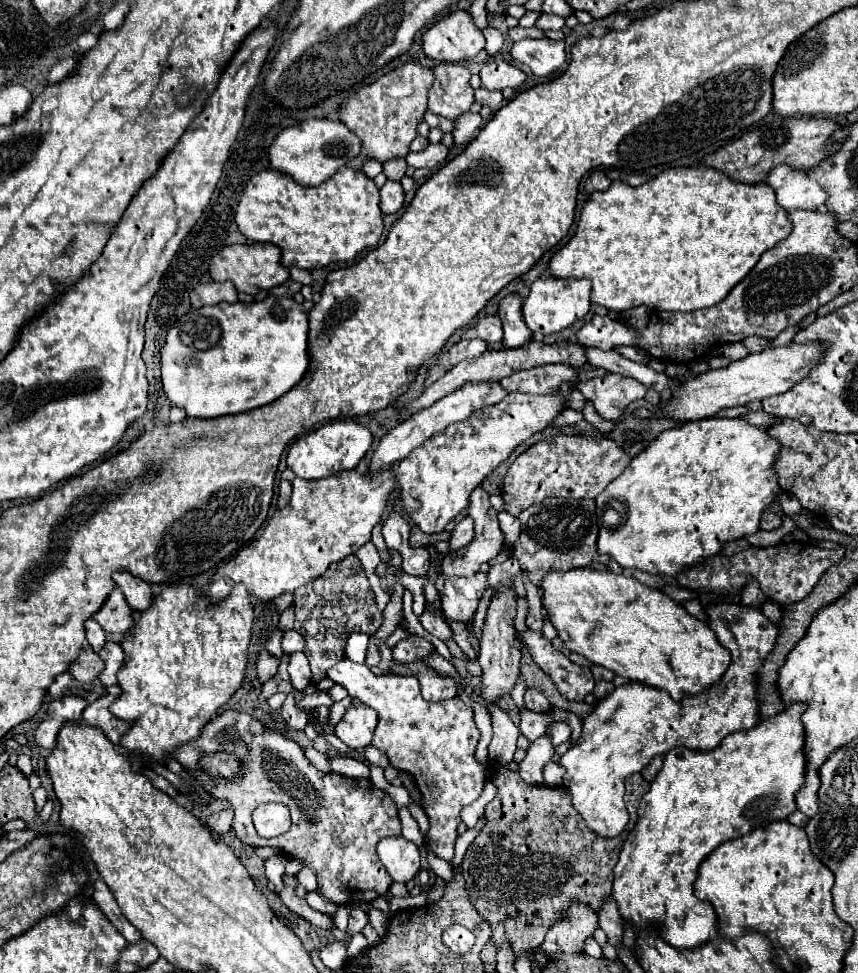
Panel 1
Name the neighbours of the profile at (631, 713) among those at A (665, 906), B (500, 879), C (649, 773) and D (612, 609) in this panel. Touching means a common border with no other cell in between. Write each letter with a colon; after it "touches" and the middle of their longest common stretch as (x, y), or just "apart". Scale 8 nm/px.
A: touches (711, 749)
B: touches (583, 818)
C: touches (651, 761)
D: touches (705, 688)

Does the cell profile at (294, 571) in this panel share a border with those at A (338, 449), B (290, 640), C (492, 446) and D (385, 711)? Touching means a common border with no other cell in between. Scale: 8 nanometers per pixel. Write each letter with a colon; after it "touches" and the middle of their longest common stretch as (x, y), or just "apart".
A: touches (325, 477)
B: apart
C: touches (395, 478)
D: apart

